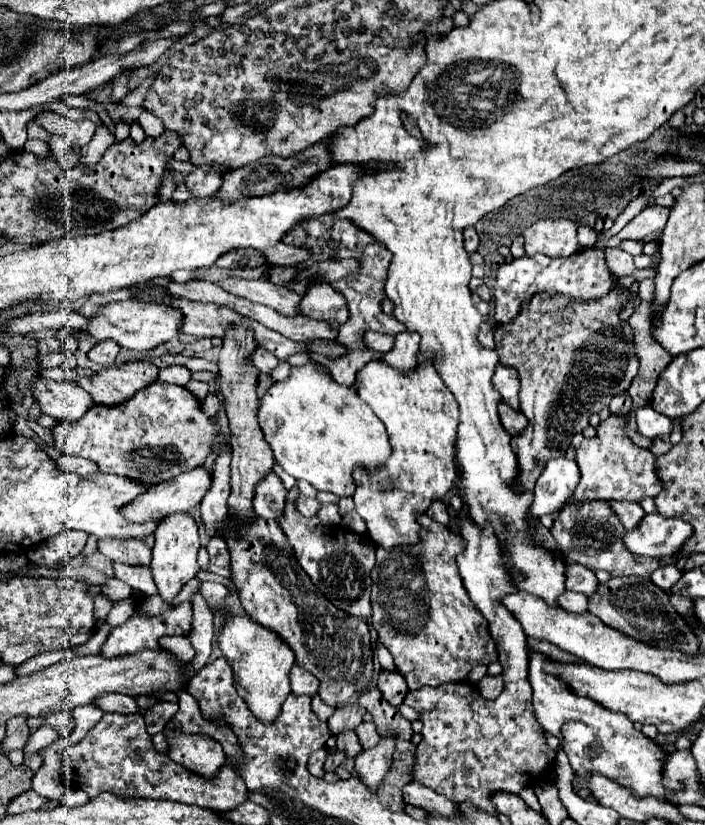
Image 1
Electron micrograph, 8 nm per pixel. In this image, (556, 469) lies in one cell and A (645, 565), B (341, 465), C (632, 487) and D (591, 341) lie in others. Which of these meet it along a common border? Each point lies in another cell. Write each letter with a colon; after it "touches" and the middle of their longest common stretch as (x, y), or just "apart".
A: touches (561, 507)
B: apart
C: touches (579, 479)
D: touches (543, 470)

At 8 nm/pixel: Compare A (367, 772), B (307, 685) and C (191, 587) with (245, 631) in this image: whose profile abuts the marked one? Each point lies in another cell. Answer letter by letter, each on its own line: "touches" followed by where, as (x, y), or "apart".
A: apart
B: touches (289, 678)
C: apart

